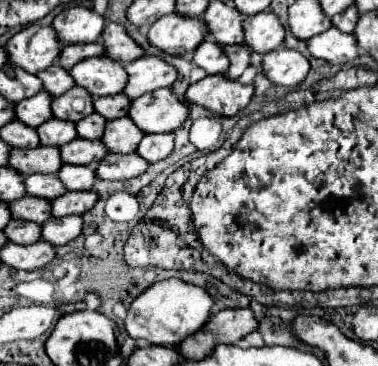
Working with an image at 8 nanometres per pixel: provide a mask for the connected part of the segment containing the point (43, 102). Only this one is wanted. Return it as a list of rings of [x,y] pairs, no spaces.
[[[40,90],[36,96],[26,98],[16,104],[16,118],[26,122],[28,126],[38,128],[42,122],[46,122],[54,116],[52,102],[54,102],[54,98],[50,94],[46,94],[44,90]]]

